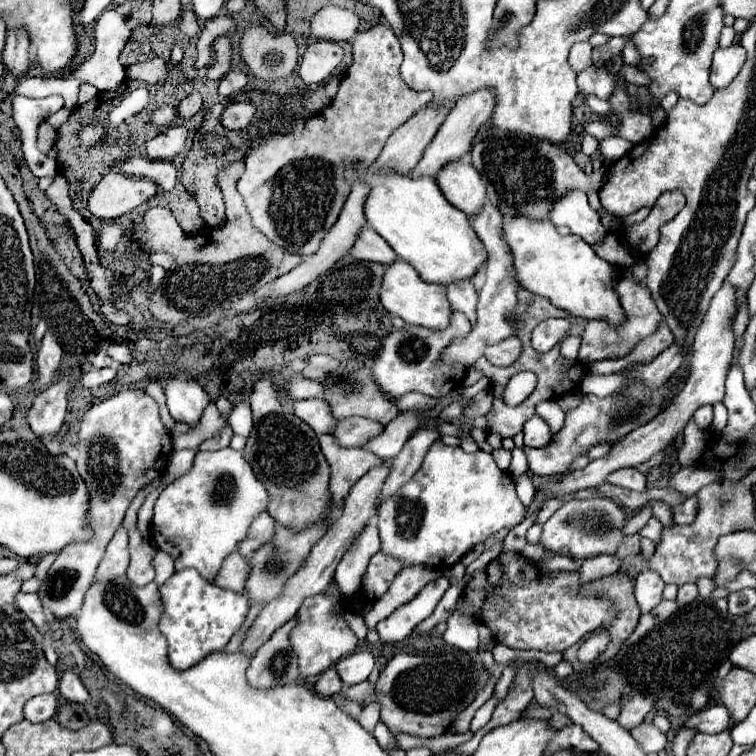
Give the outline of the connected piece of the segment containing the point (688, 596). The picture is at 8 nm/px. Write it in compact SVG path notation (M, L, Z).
M683 584L679 588L679 594L677 594L677 602L679 604L689 604L697 598L697 586L695 584Z

